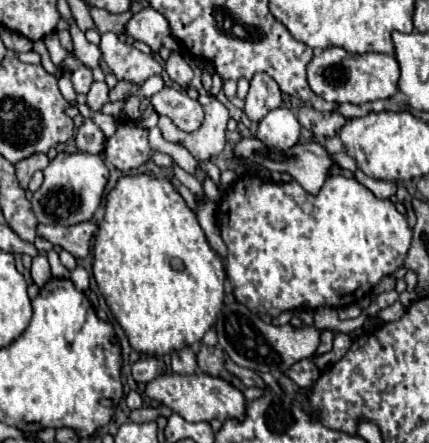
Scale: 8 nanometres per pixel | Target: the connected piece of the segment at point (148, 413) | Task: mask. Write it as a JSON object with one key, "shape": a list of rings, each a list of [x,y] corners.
{"shape":[[[158,406],[158,408],[138,408],[138,410],[132,410],[130,412],[130,420],[132,422],[150,422],[150,420],[156,420],[158,416],[170,416],[172,410],[166,408],[166,406]]]}

